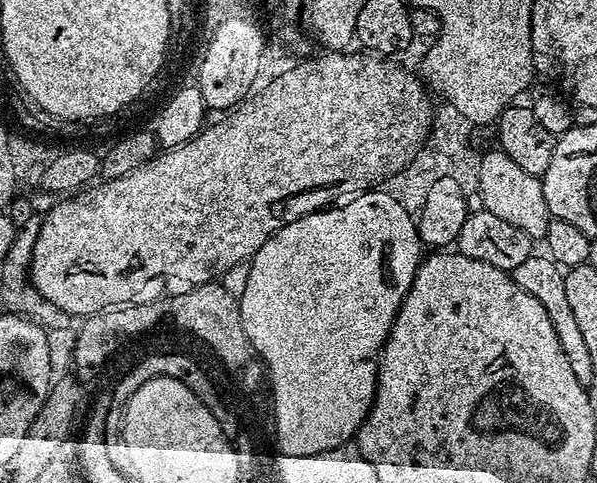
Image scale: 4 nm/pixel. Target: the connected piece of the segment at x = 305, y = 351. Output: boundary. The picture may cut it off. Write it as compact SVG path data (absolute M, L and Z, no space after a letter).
M381 191L367 192L342 202L340 205L330 205L322 210L313 211L309 215L299 217L283 229L279 229L263 245L253 258L249 260L250 272L247 278L247 287L240 297L242 325L250 339L250 344L264 364L267 372L268 386L273 386L271 394L271 414L275 432L275 447L281 455L291 457L307 457L328 451L336 451L346 446L345 442L356 436L357 430L363 425L367 413L373 404L373 397L377 392L377 360L381 358L381 347L384 345L389 330L401 302L405 299L415 279L418 265L423 258L423 244L421 234L417 231L417 220L407 215L406 210L386 197Z

